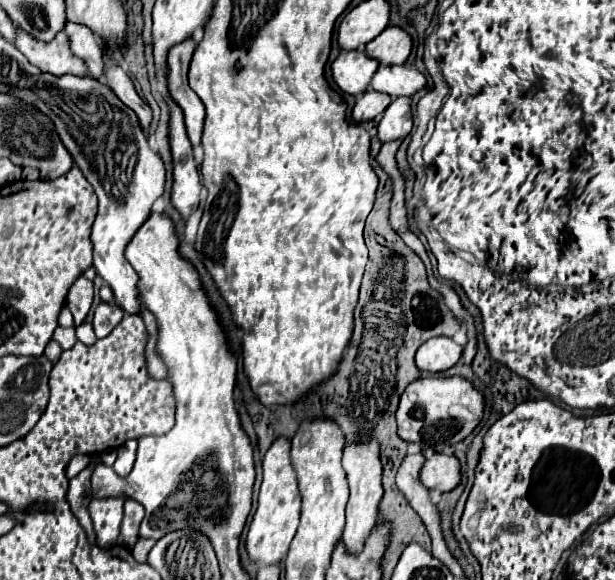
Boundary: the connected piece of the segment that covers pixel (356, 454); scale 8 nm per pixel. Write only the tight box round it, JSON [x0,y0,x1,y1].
[343,442,383,554]

